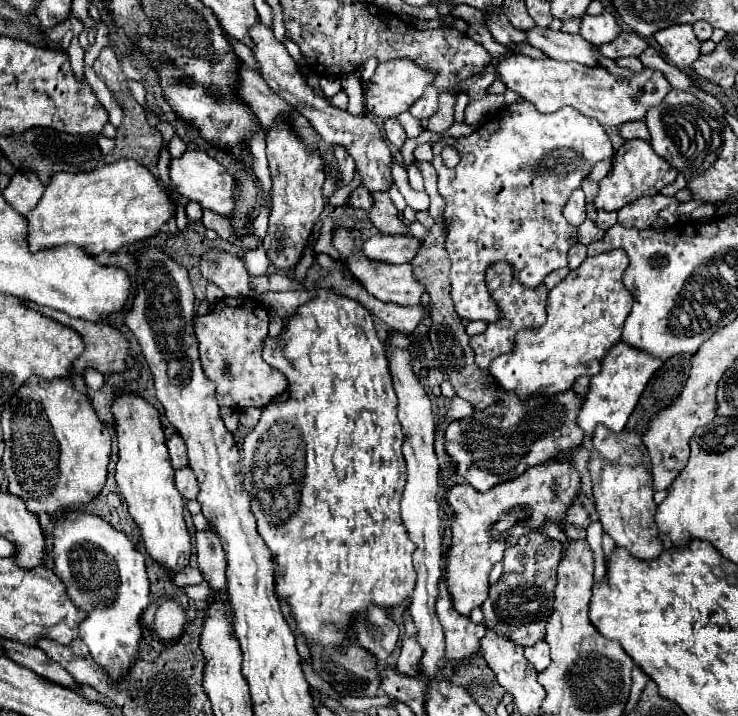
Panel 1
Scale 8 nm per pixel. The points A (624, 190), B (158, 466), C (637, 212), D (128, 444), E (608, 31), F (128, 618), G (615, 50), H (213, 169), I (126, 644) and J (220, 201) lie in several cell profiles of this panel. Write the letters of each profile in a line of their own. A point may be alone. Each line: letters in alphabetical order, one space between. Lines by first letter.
A
B D
C
E
F I
G
H J

